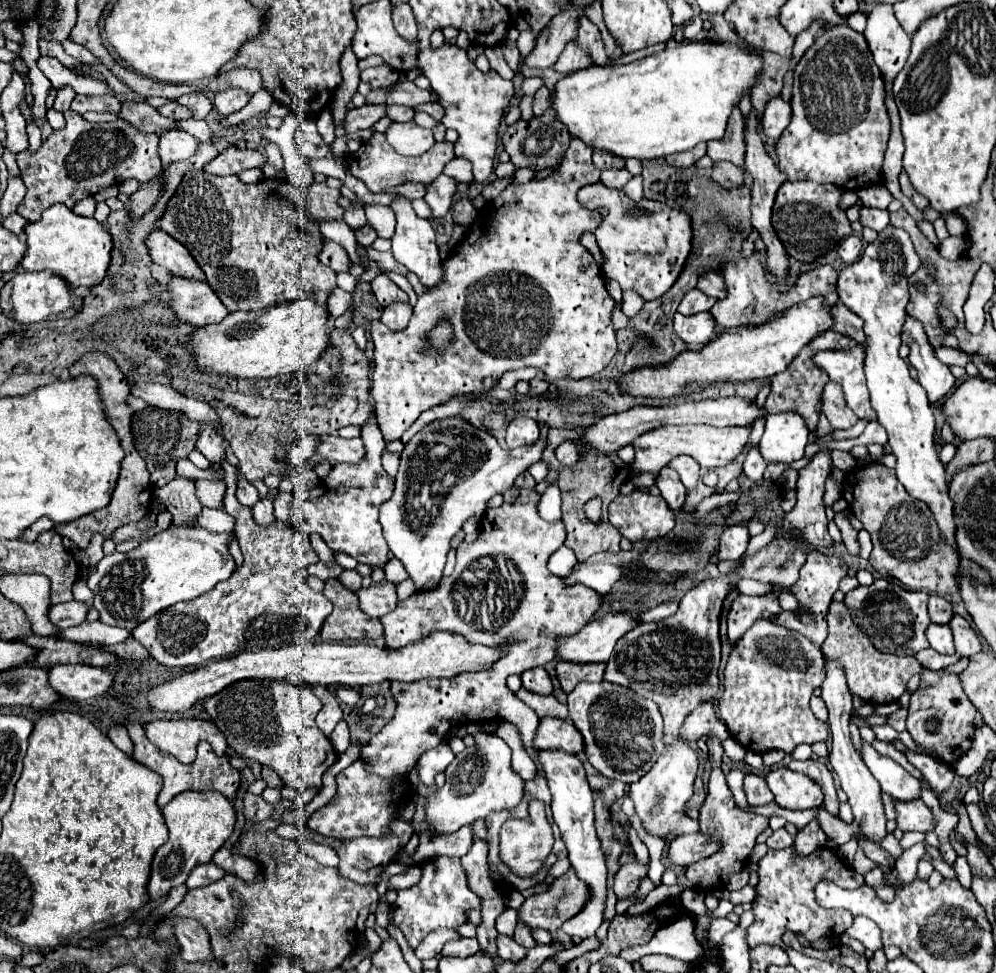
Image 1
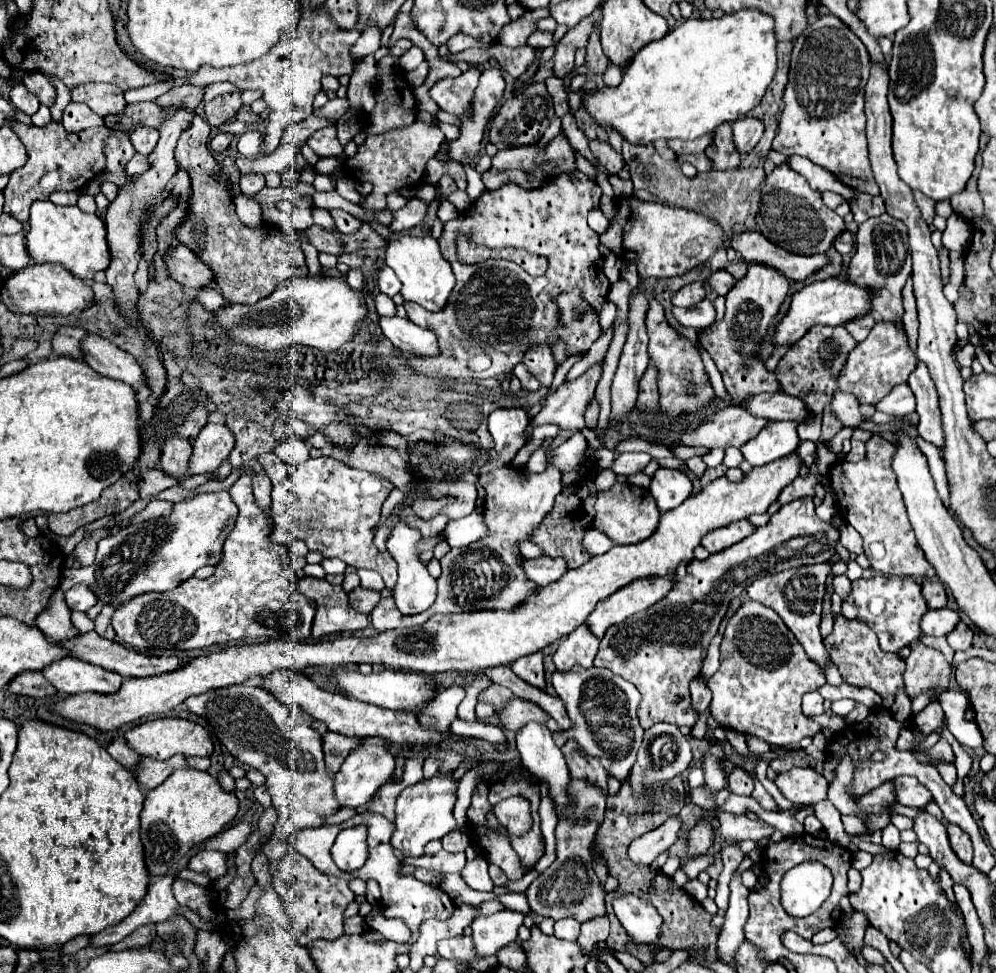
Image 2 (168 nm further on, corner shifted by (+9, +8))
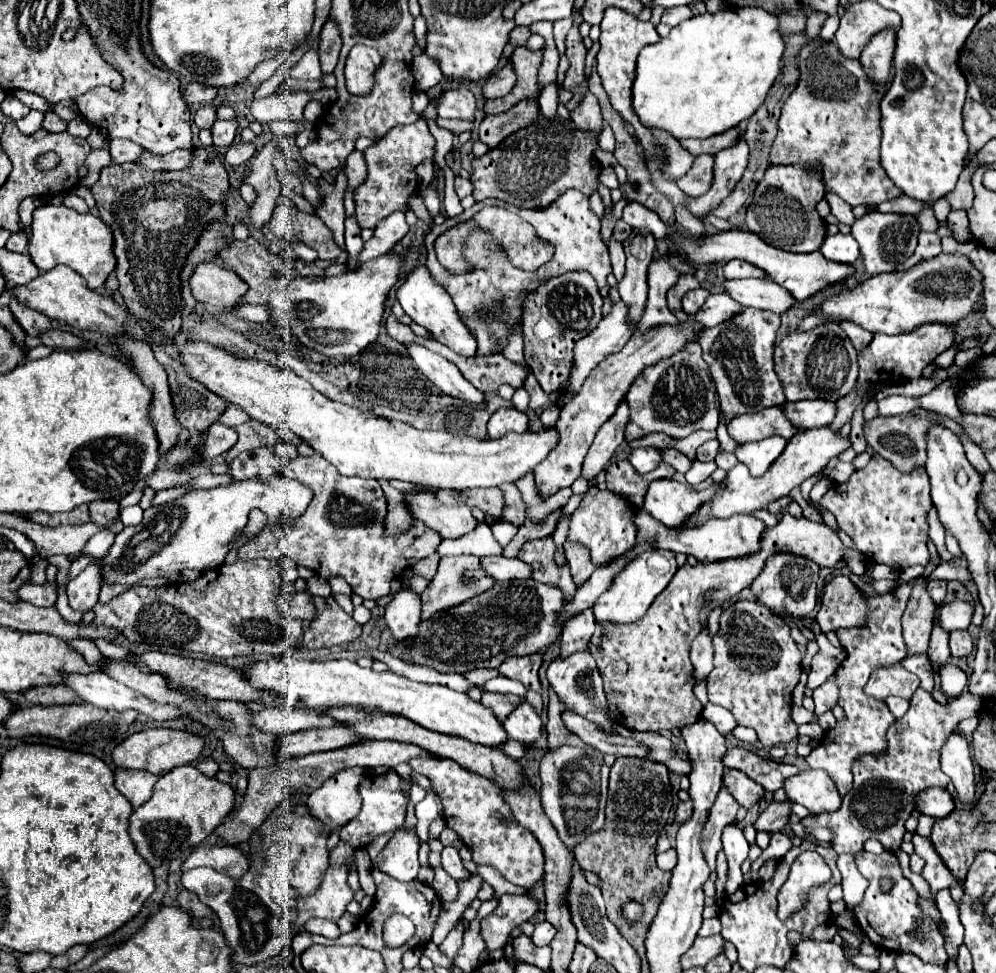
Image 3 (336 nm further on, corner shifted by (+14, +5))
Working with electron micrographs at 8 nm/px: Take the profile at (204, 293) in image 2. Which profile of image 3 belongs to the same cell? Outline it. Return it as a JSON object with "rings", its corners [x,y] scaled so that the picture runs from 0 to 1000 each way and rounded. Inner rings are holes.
{"rings":[[[245,311],[245,313],[239,313],[235,318],[235,322],[239,326],[243,326],[247,330],[255,330],[255,332],[259,332],[259,330],[269,332],[271,330],[271,316],[269,313],[249,313],[249,311]]]}

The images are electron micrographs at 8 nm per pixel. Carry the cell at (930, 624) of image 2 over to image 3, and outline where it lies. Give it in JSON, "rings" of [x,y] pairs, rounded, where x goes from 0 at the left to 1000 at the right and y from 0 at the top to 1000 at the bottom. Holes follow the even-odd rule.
{"rings":[[[956,618],[942,626],[940,630],[940,642],[946,642],[952,649],[960,646],[972,646],[974,636],[978,632],[978,624],[970,618]]]}

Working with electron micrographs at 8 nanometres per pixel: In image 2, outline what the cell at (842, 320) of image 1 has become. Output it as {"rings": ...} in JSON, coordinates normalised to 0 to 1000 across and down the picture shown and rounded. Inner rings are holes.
{"rings":[[[868,323],[868,327],[858,327],[858,329],[848,331],[846,337],[850,337],[850,341],[852,341],[860,351],[864,351],[864,349],[870,347],[870,343],[872,343],[874,337],[877,337],[877,333],[879,333],[877,325],[874,325],[874,323]]]}

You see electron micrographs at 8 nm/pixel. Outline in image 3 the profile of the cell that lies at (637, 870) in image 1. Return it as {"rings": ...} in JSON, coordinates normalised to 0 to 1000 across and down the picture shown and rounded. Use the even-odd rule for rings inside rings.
{"rings":[[[695,821],[683,823],[681,829],[679,829],[679,844],[687,846],[687,844],[691,844],[693,840],[695,840]]]}

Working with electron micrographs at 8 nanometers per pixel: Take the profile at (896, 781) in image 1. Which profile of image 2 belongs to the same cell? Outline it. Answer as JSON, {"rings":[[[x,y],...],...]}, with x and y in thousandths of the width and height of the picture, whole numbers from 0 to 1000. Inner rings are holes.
{"rings":[[[917,798],[897,800],[897,806],[899,806],[901,824],[905,824],[909,828],[919,828],[919,830],[923,828],[923,830],[927,830],[927,828],[931,828],[937,822],[935,814],[929,808],[925,808],[921,804],[921,800],[917,800]]]}

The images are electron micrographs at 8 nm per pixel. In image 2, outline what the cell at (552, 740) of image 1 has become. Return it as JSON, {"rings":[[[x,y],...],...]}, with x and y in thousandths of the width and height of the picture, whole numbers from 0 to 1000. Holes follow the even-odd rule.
{"rings":[[[515,717],[513,724],[501,734],[503,738],[503,746],[509,748],[511,752],[519,754],[519,750],[523,750],[523,746],[527,746],[527,742],[543,742],[549,744],[551,734],[547,734],[539,724],[523,719],[523,717]]]}

